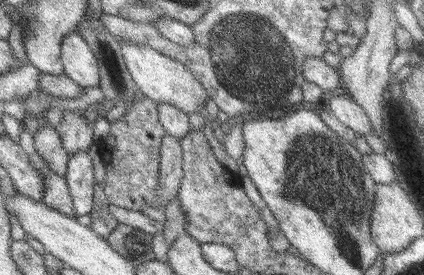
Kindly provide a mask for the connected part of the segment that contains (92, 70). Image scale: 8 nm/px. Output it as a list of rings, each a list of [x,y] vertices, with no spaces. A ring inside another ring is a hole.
[[[70,32],[61,41],[59,53],[64,77],[80,88],[98,86],[98,69],[94,54],[80,34]]]

